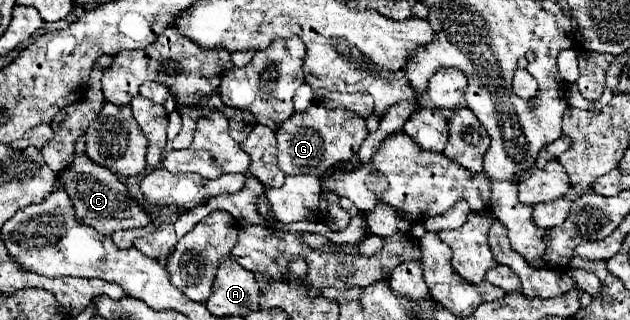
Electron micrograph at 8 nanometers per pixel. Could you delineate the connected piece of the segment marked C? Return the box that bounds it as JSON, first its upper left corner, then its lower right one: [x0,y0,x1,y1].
[58,152,150,234]

